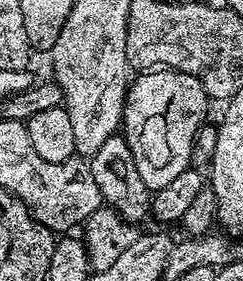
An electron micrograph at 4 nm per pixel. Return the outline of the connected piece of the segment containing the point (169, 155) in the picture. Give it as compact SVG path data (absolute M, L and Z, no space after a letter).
M154 69L138 74L130 82L125 92L121 127L135 156L139 177L143 177L143 185L147 185L150 192L163 189L163 185L179 177L179 173L190 170L191 145L195 133L206 122L205 106L210 103L200 81L182 71Z

